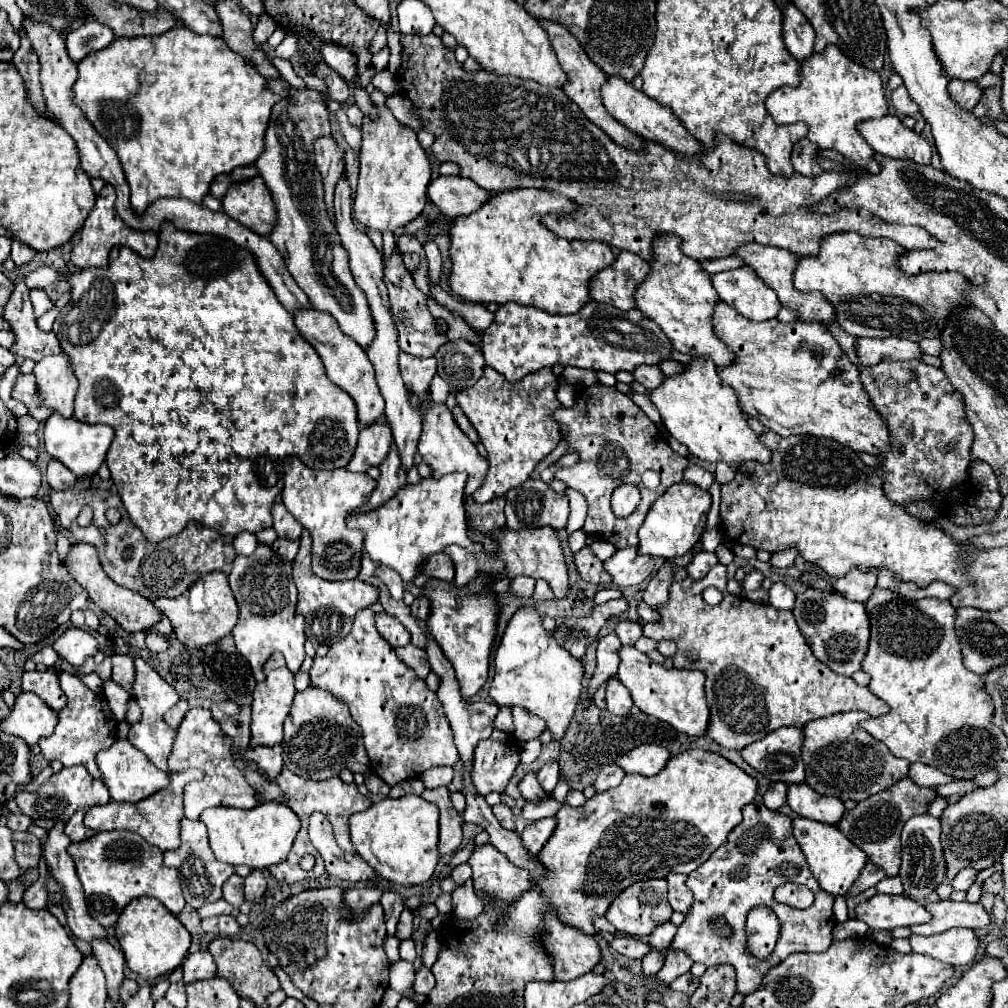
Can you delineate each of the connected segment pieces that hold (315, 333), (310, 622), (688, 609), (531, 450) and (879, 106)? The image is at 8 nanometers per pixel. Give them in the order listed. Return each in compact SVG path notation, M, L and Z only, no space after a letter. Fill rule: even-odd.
M299 308L293 314L293 320L295 320L297 332L315 348L315 352L323 360L329 380L333 384L337 384L341 390L345 390L355 400L361 426L369 426L369 424L377 422L383 416L385 400L383 400L383 396L377 388L373 364L369 362L365 350L359 348L359 344L353 338L349 338L347 334L343 334L339 330L335 318L329 312L321 312L321 310L315 310L315 308Z
M307 530L301 534L301 546L299 552L293 560L293 578L299 590L299 600L297 600L297 612L305 616L305 634L307 640L315 646L319 644L335 644L343 640L353 624L353 618L357 610L367 608L379 600L379 590L367 582L361 582L359 578L355 580L345 580L345 582L329 582L321 580L319 576L313 574L311 570L311 560L309 560L309 550L311 550L311 536Z
M715 564L709 574L695 582L691 578L685 578L681 582L673 582L669 588L669 600L657 608L659 620L647 622L643 626L643 634L655 642L669 638L677 642L677 654L675 654L675 666L679 668L691 668L699 670L707 676L705 680L705 692L707 692L707 706L711 710L711 724L707 726L707 736L721 744L723 748L741 750L747 744L753 744L755 740L765 738L769 732L783 728L783 726L795 726L803 728L809 720L831 716L837 712L849 712L849 710L863 710L871 718L879 718L889 712L889 706L869 692L869 688L861 688L853 682L849 676L839 676L831 668L823 666L807 646L805 638L799 634L797 622L791 612L777 610L771 604L757 604L751 602L745 596L733 596L727 592L725 586L725 566ZM707 586L715 586L721 590L723 600L717 606L709 606L701 592Z
M485 366L479 382L455 396L459 408L477 430L489 458L489 472L485 476L485 482L471 494L475 502L489 502L497 496L503 496L509 488L523 484L535 470L535 466L551 450L557 448L557 444L561 442L561 432L559 426L555 426L551 414L561 404L555 398L555 388L557 376L549 366L527 374L519 382L509 382L507 378L503 378L503 374Z
M825 46L821 54L813 52L809 58L805 58L799 70L799 86L781 86L773 90L767 96L765 106L777 124L809 124L809 140L823 150L829 148L841 152L847 158L849 168L855 164L855 168L879 170L875 160L871 160L875 152L855 128L855 124L861 120L881 118L887 114L887 100L879 72L859 66L837 46Z

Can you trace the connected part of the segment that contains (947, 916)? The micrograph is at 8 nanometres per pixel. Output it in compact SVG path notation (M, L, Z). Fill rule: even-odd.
M939 900L925 906L931 912L931 922L909 926L913 934L931 936L945 932L949 928L985 928L991 922L991 916L985 912L985 908L977 902L951 902L951 900Z

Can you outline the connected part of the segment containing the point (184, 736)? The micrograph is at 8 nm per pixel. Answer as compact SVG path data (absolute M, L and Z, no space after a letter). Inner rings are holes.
M191 708L181 726L177 728L177 738L173 742L173 750L167 762L167 772L181 772L187 768L199 768L205 772L201 782L193 782L185 786L185 816L189 820L199 820L199 814L211 806L231 806L231 808L255 808L257 798L255 790L247 784L241 770L235 768L231 756L233 740L221 732L219 722L205 708Z

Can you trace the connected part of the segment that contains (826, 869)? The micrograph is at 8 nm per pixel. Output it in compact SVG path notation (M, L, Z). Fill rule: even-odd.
M799 816L793 818L793 836L801 846L819 886L833 896L843 896L859 876L861 868L865 866L867 856L863 854L863 850L859 850L851 840L847 840L835 826L819 824L815 820L799 818Z

